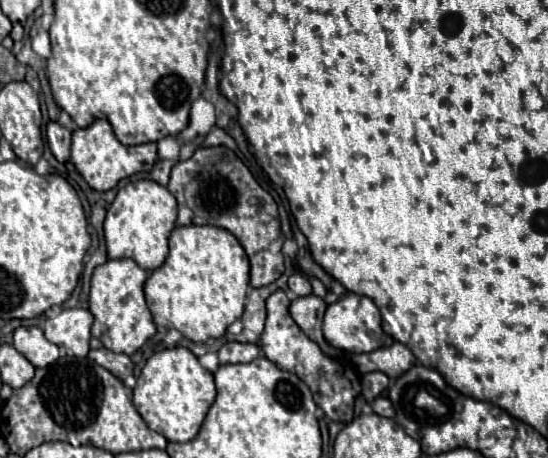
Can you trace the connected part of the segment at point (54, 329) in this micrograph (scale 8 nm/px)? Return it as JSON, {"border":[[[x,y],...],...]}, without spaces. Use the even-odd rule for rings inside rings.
{"border":[[[69,308],[45,320],[43,332],[49,342],[59,346],[67,356],[85,358],[89,352],[93,314],[85,308]]]}

